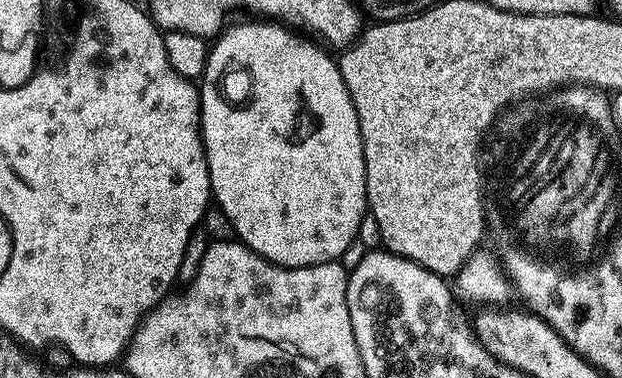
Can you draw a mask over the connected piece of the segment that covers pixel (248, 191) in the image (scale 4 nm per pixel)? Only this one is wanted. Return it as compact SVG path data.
M260 22L264 24L234 24L231 23L210 44L210 57L206 63L206 69L200 81L200 99L202 102L202 144L206 148L206 161L208 162L208 170L210 171L210 190L212 200L217 207L224 210L224 214L228 214L228 218L232 218L232 226L234 227L235 237L241 243L248 245L256 254L260 254L266 260L271 260L274 264L279 264L285 268L303 268L304 266L312 266L313 264L323 264L329 260L341 261L342 255L349 250L350 247L355 247L358 239L358 231L360 230L360 222L368 214L368 205L366 203L366 163L364 162L364 150L362 149L362 135L360 134L360 122L356 110L352 106L352 98L348 94L348 86L344 86L344 78L338 69L338 60L335 57L330 57L325 52L327 49L321 43L315 42L313 39L305 40L302 36L297 36L294 32L289 32L289 27L283 26L278 22Z

